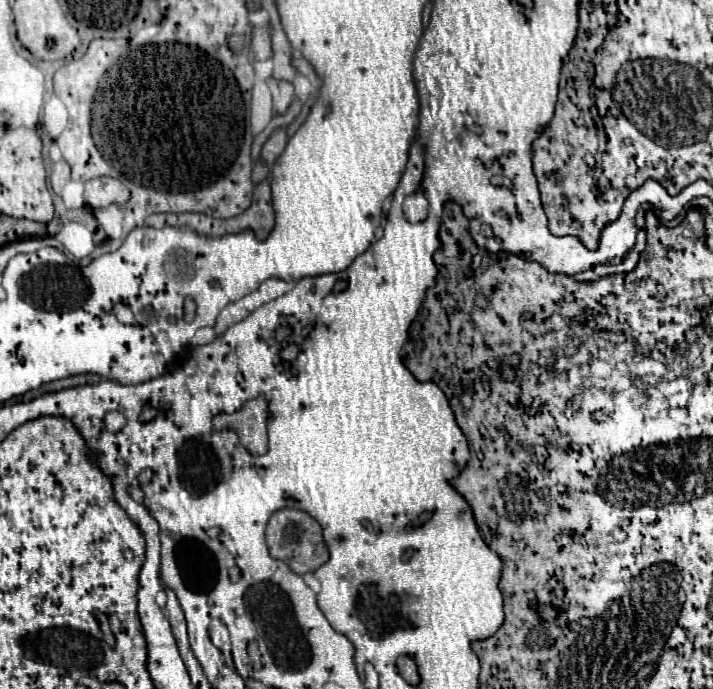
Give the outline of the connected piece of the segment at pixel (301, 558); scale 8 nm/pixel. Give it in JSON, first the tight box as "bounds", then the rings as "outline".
{"bounds":[266,509,328,575],"outline":[[[278,509],[268,521],[266,543],[268,543],[270,555],[274,559],[284,561],[298,575],[316,571],[318,567],[322,567],[328,561],[328,547],[322,539],[320,523],[314,517],[310,517],[306,511],[300,511],[300,509]]]}

